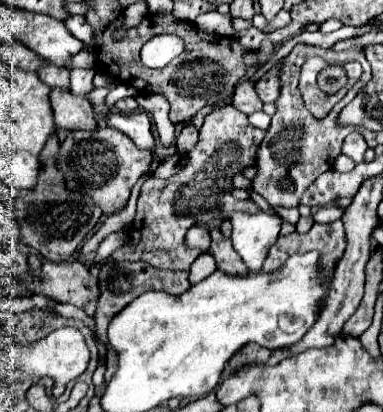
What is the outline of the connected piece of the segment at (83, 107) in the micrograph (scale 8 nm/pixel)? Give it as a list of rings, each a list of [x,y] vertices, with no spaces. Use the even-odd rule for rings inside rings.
[[[68,88],[50,90],[50,106],[58,128],[90,130],[96,128],[96,114],[84,96],[74,96]]]

